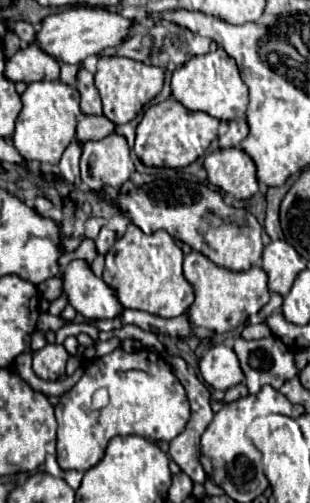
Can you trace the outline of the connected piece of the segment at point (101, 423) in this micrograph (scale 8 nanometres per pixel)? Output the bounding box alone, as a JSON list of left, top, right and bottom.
[54,349,190,471]

